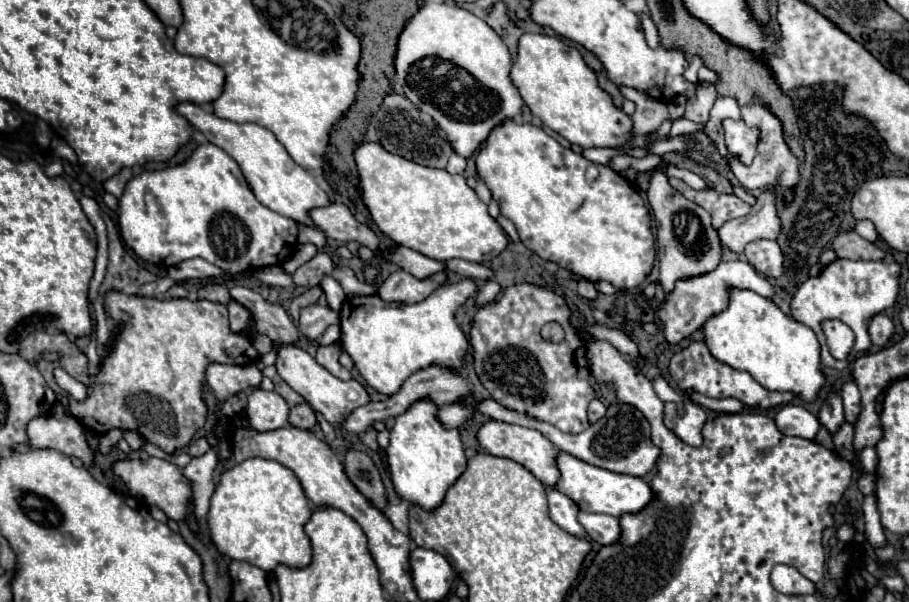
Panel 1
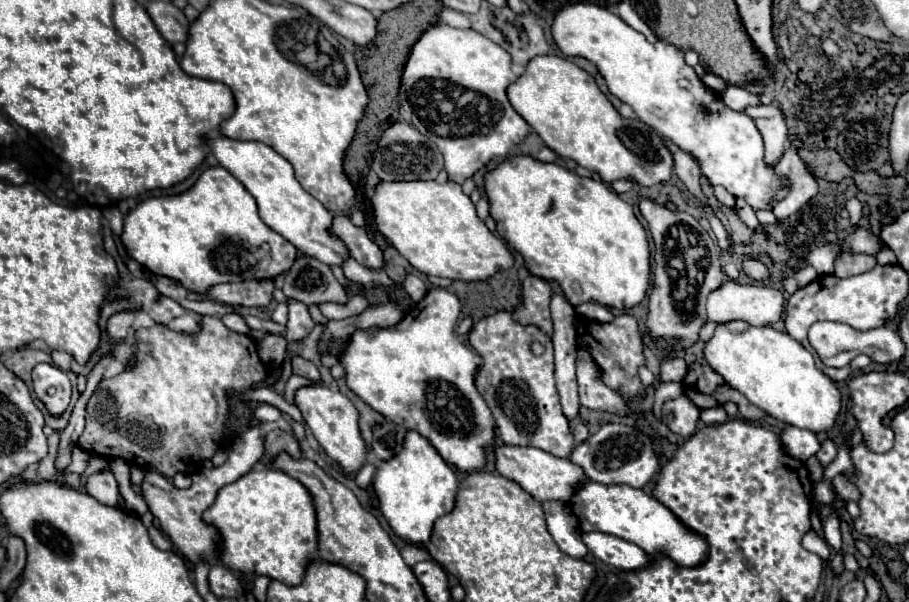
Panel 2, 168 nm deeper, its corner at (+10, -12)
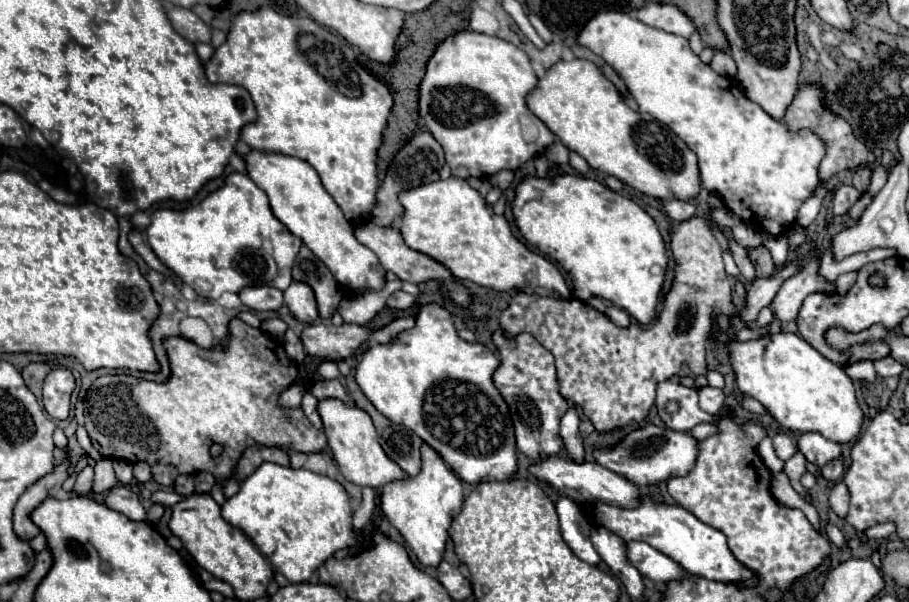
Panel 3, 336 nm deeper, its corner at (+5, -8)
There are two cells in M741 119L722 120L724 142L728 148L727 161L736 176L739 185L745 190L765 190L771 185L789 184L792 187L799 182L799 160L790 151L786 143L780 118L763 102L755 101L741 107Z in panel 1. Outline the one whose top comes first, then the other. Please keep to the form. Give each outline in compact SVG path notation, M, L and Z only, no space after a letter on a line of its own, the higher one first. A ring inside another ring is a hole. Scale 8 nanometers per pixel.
M755 101L750 105L741 107L741 117L748 126L758 127L760 129L760 139L757 146L757 155L752 161L752 165L743 165L739 160L735 160L732 156L727 156L731 172L736 176L739 185L745 190L765 190L771 185L780 187L779 184L789 184L792 187L799 182L799 160L794 153L790 151L788 143L786 143L783 125L780 118L770 110L768 105L763 102Z
M726 118L722 120L722 127L729 155L735 160L739 160L743 165L752 165L752 161L757 155L760 129L748 126L742 118L739 120Z

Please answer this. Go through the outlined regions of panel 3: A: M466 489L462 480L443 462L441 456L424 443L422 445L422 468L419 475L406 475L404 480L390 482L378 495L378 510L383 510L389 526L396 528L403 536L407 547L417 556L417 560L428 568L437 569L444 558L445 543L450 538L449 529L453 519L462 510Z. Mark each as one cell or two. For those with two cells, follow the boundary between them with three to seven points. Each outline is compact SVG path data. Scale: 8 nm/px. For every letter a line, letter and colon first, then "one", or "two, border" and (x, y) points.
A: one

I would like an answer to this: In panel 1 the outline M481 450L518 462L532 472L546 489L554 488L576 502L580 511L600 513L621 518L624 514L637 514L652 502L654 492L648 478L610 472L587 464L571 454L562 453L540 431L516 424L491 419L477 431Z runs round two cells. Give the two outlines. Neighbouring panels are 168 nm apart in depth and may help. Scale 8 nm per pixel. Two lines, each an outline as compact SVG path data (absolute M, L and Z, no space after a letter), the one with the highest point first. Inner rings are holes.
M491 419L477 431L477 439L482 451L491 456L499 456L518 462L526 470L532 472L546 489L553 488L558 483L560 470L558 470L557 459L560 454L563 454L562 450L552 444L540 431Z
M566 453L558 456L557 465L560 479L553 488L574 500L580 511L616 516L619 519L624 514L641 512L654 498L648 478L610 472Z

